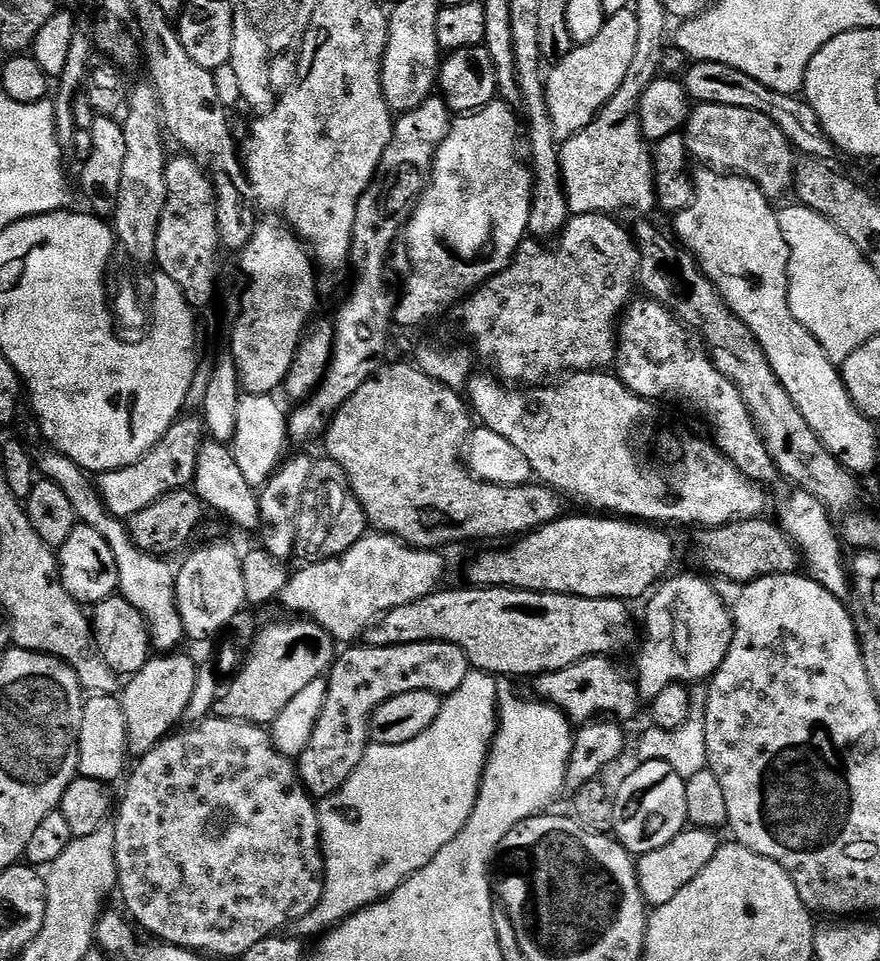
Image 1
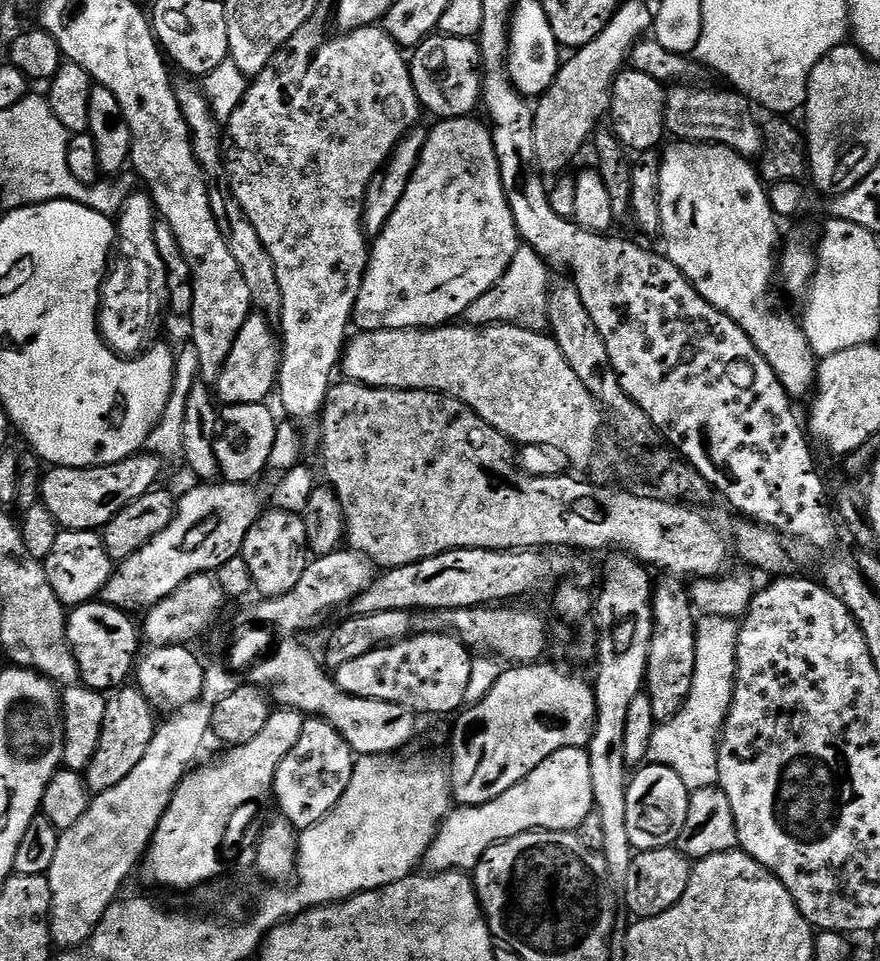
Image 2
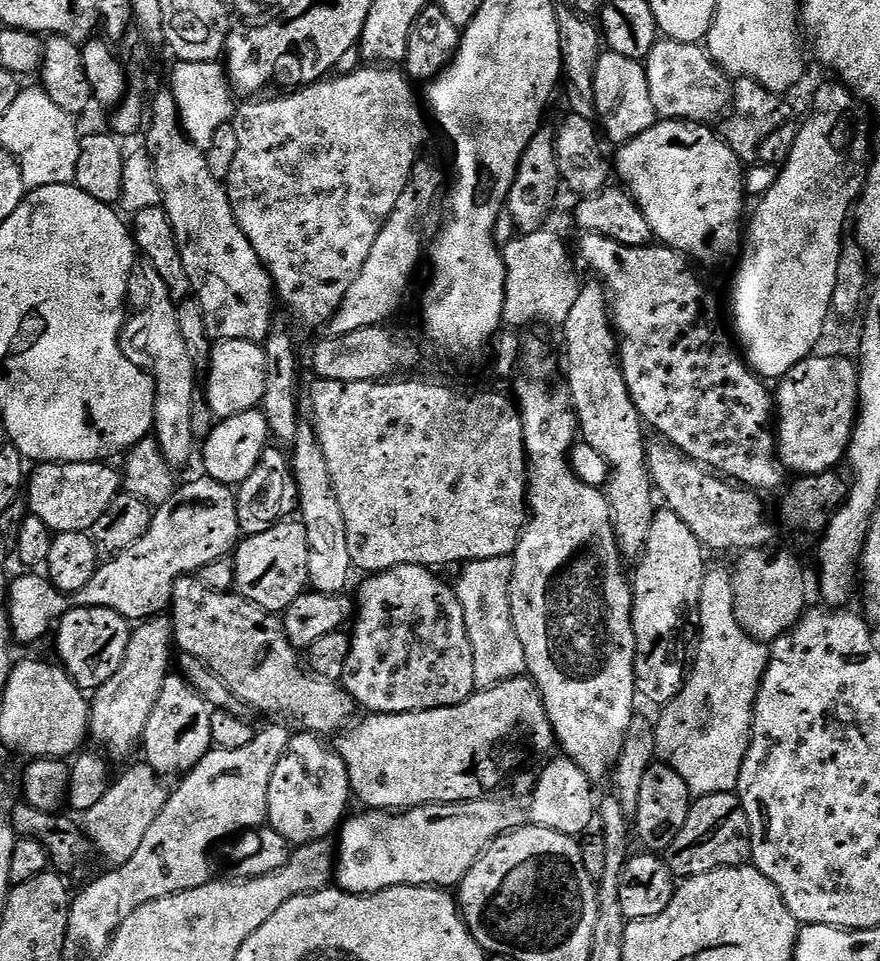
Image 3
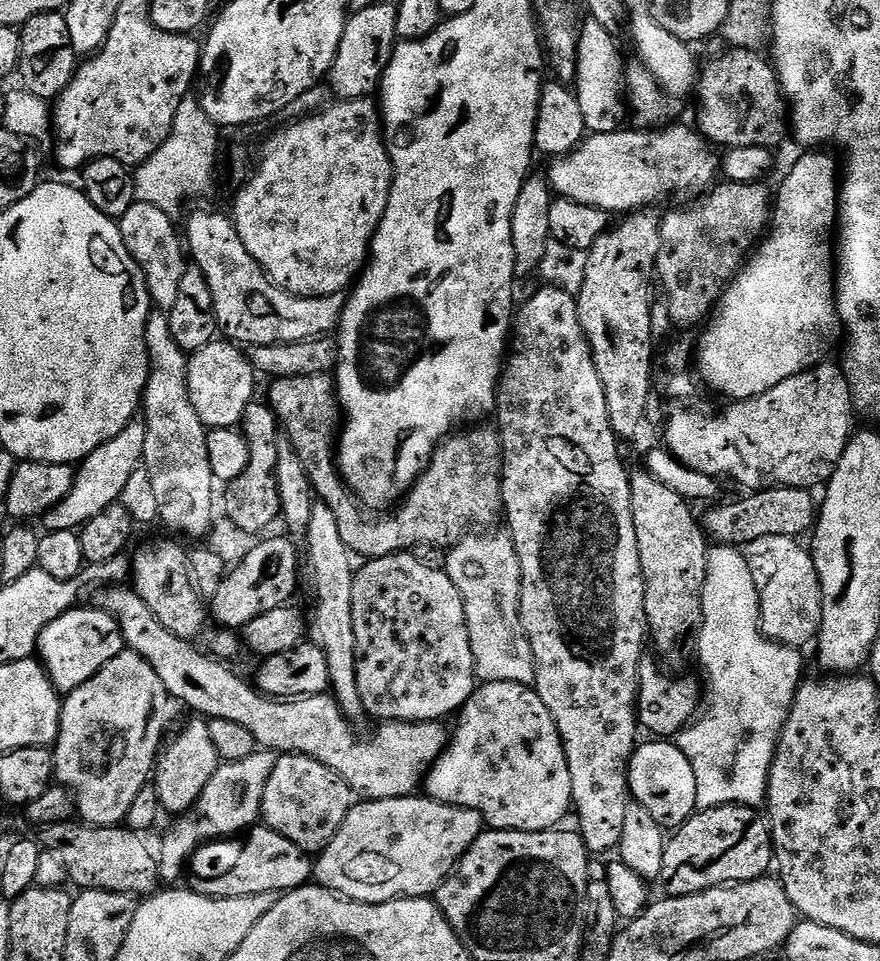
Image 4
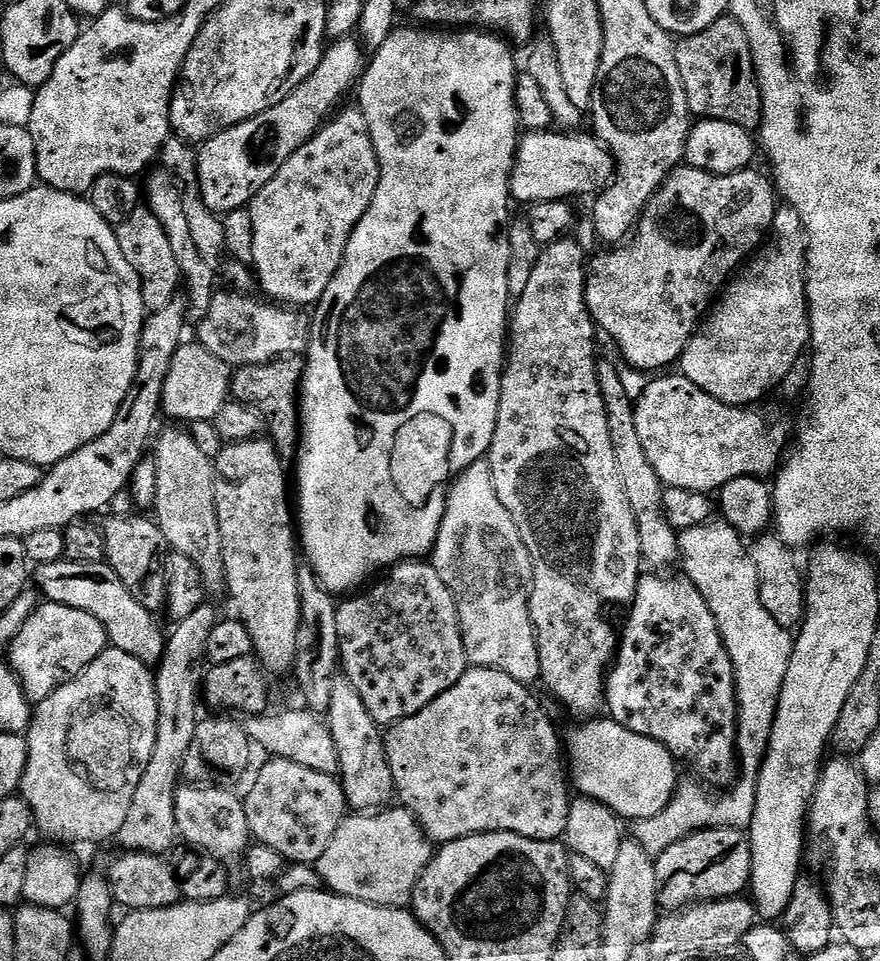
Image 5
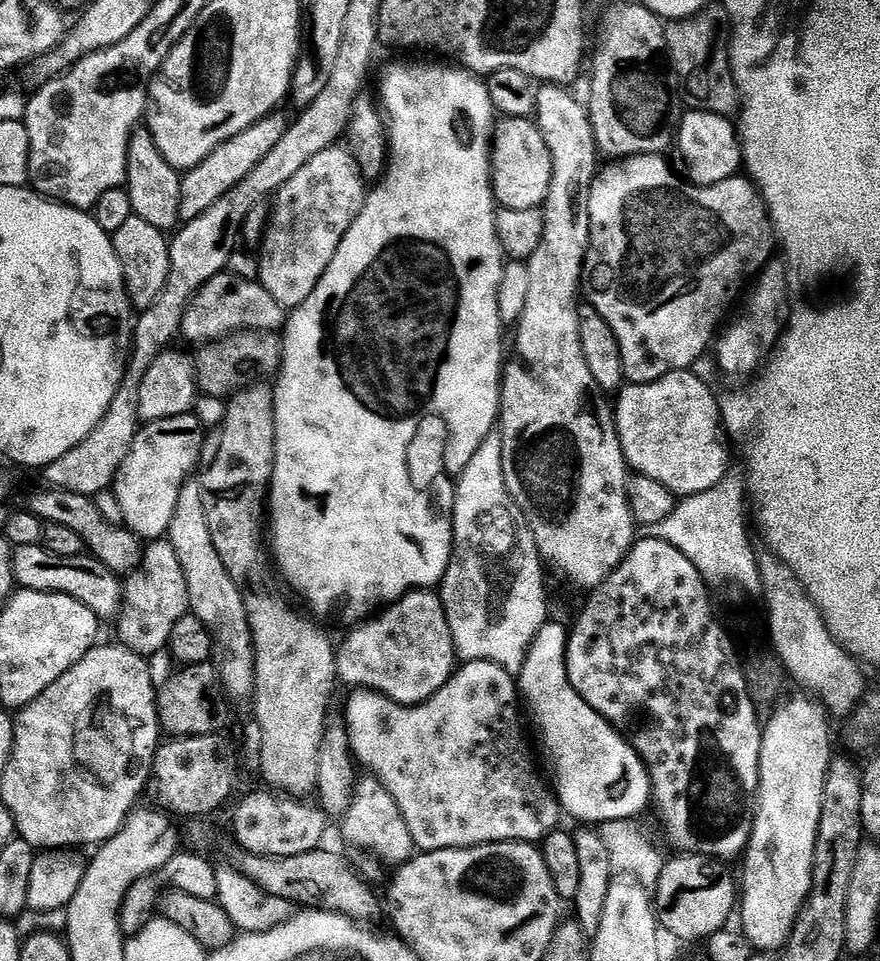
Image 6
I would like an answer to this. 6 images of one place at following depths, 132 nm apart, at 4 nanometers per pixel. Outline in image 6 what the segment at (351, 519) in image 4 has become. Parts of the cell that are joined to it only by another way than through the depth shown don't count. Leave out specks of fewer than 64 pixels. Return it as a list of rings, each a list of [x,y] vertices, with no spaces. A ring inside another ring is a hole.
[[[238,332],[205,344],[197,352],[200,353],[195,353],[194,363],[199,391],[227,401],[247,388],[271,381],[279,373],[284,346],[281,337],[274,332]]]

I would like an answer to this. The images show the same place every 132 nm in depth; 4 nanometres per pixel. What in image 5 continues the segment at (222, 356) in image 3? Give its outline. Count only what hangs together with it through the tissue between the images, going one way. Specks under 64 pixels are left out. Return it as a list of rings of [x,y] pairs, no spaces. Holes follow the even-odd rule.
[[[198,342],[188,343],[181,343],[170,362],[170,374],[166,374],[166,382],[162,386],[160,407],[163,415],[172,419],[169,421],[191,426],[203,420],[212,422],[223,410],[224,404],[230,400],[233,369],[222,362],[222,358],[214,358],[214,354]]]

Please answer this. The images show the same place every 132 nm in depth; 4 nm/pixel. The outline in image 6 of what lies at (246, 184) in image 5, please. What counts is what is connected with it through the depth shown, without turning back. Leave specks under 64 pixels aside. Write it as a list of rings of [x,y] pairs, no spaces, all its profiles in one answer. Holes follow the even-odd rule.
[[[277,110],[271,116],[263,116],[260,120],[255,120],[246,130],[234,134],[234,138],[219,144],[205,160],[198,162],[198,166],[189,168],[183,173],[181,221],[193,220],[198,218],[198,214],[202,214],[202,210],[210,210],[210,206],[214,206],[214,202],[218,202],[222,194],[238,186],[238,182],[242,182],[246,174],[250,174],[250,170],[254,170],[254,166],[258,166],[258,162],[262,162],[262,158],[266,158],[270,150],[274,150],[274,146],[278,146],[278,138],[282,138],[289,125],[289,121],[284,120],[282,113],[283,111]]]

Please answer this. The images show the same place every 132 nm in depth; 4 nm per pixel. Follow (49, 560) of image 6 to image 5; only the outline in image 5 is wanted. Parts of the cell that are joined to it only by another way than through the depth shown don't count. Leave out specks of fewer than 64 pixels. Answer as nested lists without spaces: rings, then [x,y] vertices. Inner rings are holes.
[[[63,559],[38,564],[34,568],[34,584],[45,601],[74,606],[74,610],[86,610],[86,614],[98,618],[106,630],[111,647],[122,650],[149,666],[159,665],[164,657],[165,629],[160,629],[157,617],[148,612],[146,606],[142,606],[142,602],[130,594],[130,590],[126,590],[126,582],[118,578],[118,574],[107,562],[90,566]]]

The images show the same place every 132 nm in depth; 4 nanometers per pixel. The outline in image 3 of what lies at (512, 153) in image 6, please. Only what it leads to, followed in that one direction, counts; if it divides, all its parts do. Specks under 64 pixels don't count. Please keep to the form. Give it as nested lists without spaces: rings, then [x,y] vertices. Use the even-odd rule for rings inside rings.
[[[657,119],[650,130],[615,149],[614,172],[616,176],[620,175],[619,183],[631,192],[642,214],[646,214],[646,222],[650,222],[652,235],[659,243],[675,252],[684,253],[685,257],[693,261],[696,259],[704,264],[720,264],[732,255],[735,257],[742,248],[742,229],[746,224],[746,168],[734,150],[730,150],[723,135],[716,133],[715,136],[708,128],[707,123],[698,121]]]

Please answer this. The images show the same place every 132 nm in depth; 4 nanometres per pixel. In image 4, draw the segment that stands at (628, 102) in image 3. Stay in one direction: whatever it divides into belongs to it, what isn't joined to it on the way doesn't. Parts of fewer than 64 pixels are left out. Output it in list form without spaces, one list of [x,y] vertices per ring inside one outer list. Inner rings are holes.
[[[588,18],[581,23],[574,93],[577,102],[580,103],[582,118],[585,119],[589,133],[614,132],[621,127],[622,100],[621,97],[619,100],[618,97],[612,96],[612,91],[621,87],[626,60],[620,57],[620,48],[616,43],[618,43],[617,37],[611,36],[603,26],[598,26],[598,22]]]

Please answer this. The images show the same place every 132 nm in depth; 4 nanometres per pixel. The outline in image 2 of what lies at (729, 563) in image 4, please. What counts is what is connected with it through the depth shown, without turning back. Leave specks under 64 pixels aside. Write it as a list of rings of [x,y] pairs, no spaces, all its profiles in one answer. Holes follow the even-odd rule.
[[[705,615],[703,619],[696,626],[696,673],[690,694],[674,718],[657,723],[650,738],[647,757],[647,763],[661,764],[674,770],[674,774],[678,774],[690,790],[711,788],[718,781],[718,750],[736,689],[736,647],[740,637],[740,624],[735,619],[714,615]]]

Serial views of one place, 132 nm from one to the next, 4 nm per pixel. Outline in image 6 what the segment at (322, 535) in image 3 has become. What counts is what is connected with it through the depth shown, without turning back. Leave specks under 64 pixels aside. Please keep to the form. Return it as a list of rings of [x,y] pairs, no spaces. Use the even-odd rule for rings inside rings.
[[[371,774],[361,775],[353,785],[352,800],[339,824],[346,843],[373,852],[391,866],[406,863],[417,851],[414,838],[410,838],[410,826],[406,826],[406,818],[402,818],[402,810],[398,810],[398,802],[394,802],[390,790]]]

